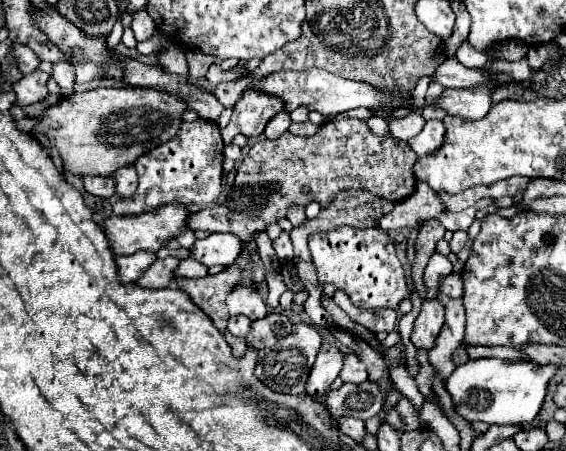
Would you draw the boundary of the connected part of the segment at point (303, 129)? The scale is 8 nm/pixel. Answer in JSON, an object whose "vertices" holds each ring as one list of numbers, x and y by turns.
{"vertices":[[307,121,307,123,291,123,291,127,289,127,289,131,291,131,293,135,305,135,305,137,315,135,317,129,319,129,319,127,313,125,311,121]]}

